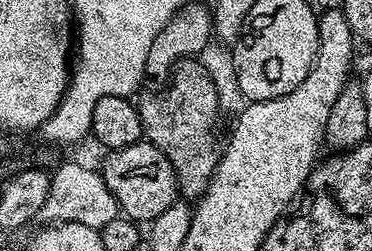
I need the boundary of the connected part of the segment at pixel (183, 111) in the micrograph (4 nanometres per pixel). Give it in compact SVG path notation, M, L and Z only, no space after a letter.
M197 59L181 61L168 78L166 89L136 102L144 140L167 155L177 176L180 196L185 199L200 198L213 178L219 160L217 116L221 113L221 97L212 75L199 62Z

